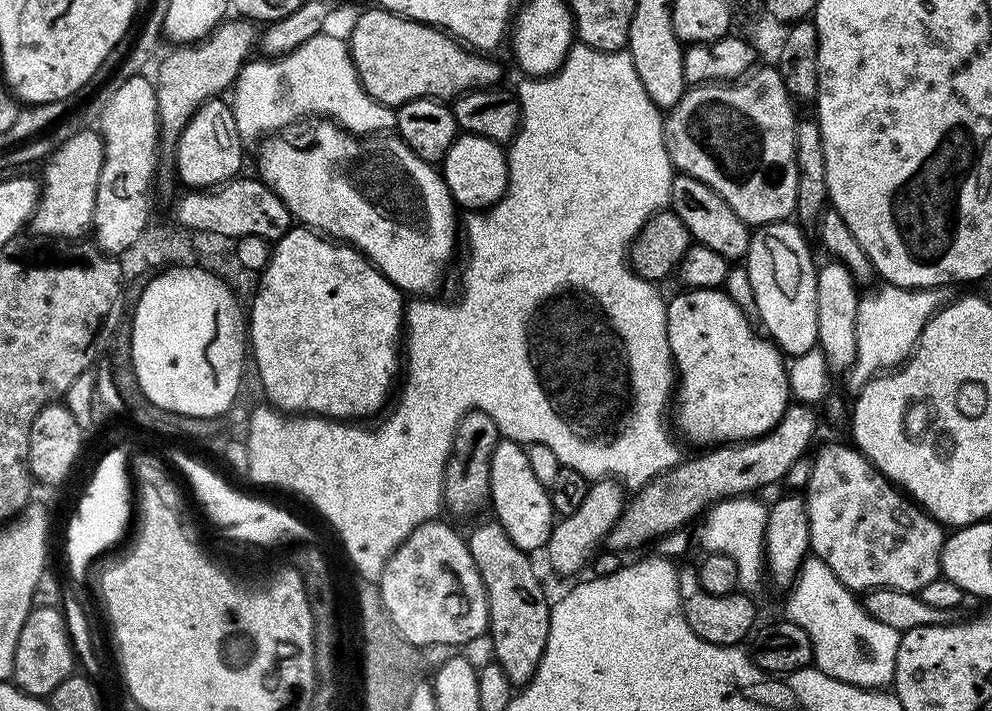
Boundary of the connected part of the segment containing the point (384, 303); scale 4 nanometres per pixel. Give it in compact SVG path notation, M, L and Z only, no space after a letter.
M293 226L281 240L275 242L272 257L259 277L256 295L252 297L250 307L250 356L256 359L256 372L260 375L260 384L268 395L267 403L271 407L285 414L327 416L348 422L360 418L356 416L372 416L384 403L389 403L388 391L392 383L394 388L402 372L402 329L405 327L406 300L400 289L395 288L371 262L365 260L363 252L357 252L343 242L333 242L307 226Z

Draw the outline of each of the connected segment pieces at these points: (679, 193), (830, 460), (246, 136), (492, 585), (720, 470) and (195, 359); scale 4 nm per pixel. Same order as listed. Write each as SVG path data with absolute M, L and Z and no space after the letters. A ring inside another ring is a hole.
M683 174L673 175L672 199L670 201L671 211L682 218L686 230L690 230L693 241L702 246L710 246L717 254L722 254L729 262L747 257L748 242L750 239L750 228L730 210L730 206L710 186L703 184L698 178L690 178Z
M832 444L819 450L812 460L811 476L804 489L807 520L810 522L809 549L826 562L835 576L853 592L877 588L919 593L941 575L941 550L946 539L943 525L901 492L859 451L846 444Z
M328 35L310 38L283 56L245 63L236 77L230 99L241 141L259 141L265 134L275 133L303 112L317 112L317 117L331 118L353 134L376 134L381 130L395 129L395 111L366 94L356 67L352 65L352 53L347 43Z
M489 518L472 533L467 533L470 558L478 566L478 574L488 595L488 631L492 636L495 663L502 666L506 678L513 686L529 684L542 662L550 634L550 599L540 585L540 576L532 565L533 557L524 552L506 534L499 520Z
M808 402L789 403L784 416L780 419L766 435L758 437L756 440L745 440L727 446L716 446L708 450L705 456L700 456L697 460L685 459L683 462L671 468L669 472L664 472L660 476L654 477L652 483L645 484L643 488L635 493L636 496L627 501L624 505L624 512L620 516L620 521L613 526L610 534L606 538L606 544L613 552L621 554L627 553L627 548L640 548L643 544L651 545L671 531L678 531L689 522L701 515L705 510L712 507L719 500L728 500L734 496L745 494L756 494L759 488L768 488L771 484L779 485L784 479L784 475L794 462L804 460L807 457L808 447L812 444L812 435L816 432L816 412Z
M173 268L161 271L153 275L147 281L144 293L136 304L136 313L130 316L130 339L132 342L132 365L136 371L136 380L140 389L154 402L154 406L165 408L168 412L177 412L183 416L207 416L209 418L220 418L220 415L227 413L235 405L241 391L240 379L244 376L244 356L246 360L246 320L240 317L241 301L236 293L230 291L221 280L214 274L210 274L201 268Z

